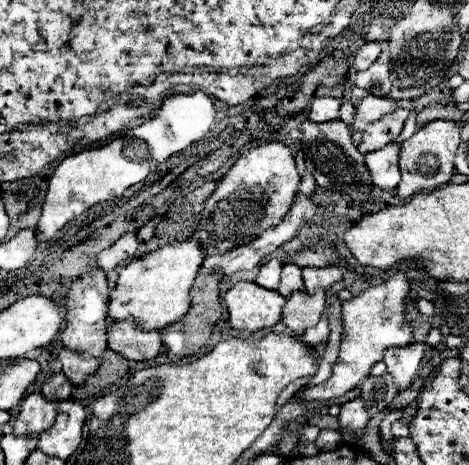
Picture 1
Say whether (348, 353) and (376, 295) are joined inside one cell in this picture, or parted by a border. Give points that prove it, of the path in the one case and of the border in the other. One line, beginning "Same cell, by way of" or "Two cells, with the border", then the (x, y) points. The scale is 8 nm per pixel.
Same cell, by way of (367, 324)

